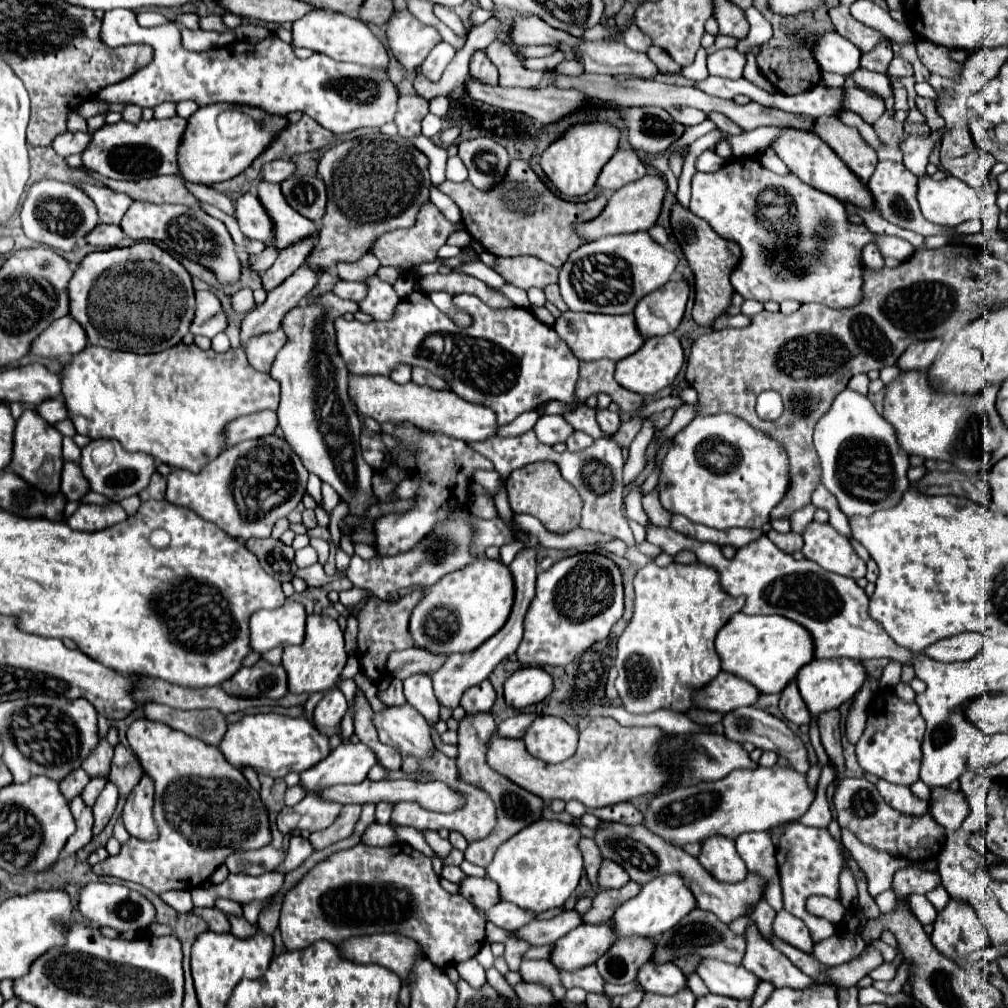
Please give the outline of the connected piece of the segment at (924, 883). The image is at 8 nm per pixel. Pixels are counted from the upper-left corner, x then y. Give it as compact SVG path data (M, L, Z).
M916 865L906 867L906 869L898 869L892 877L892 891L900 897L908 897L912 893L920 893L926 895L928 891L932 891L936 885L940 883L940 877L932 871L924 871Z

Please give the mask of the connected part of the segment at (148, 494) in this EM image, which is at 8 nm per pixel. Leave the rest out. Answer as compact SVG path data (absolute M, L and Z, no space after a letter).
M154 473L154 479L150 481L150 487L146 491L142 491L140 499L148 501L148 499L164 499L166 495L166 479L160 473Z

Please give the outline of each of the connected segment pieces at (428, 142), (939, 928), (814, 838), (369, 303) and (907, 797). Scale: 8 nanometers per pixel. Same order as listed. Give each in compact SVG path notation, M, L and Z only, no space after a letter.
M420 135L414 139L414 145L430 159L430 175L432 175L432 183L438 185L446 179L446 161L448 161L448 153L444 147L436 145L432 139Z
M952 897L934 921L932 943L942 955L958 957L986 947L988 939L982 933L976 911L966 901Z
M798 821L784 823L782 829L784 831L780 833L776 859L778 859L778 875L780 875L780 885L782 885L784 909L808 925L812 940L816 943L835 934L837 925L810 915L806 911L806 899L812 895L828 895L832 899L838 897L838 875L842 869L840 847L826 829L806 827Z
M376 275L364 279L368 285L368 297L358 303L362 313L368 313L374 321L390 321L396 315L396 307L402 301L390 283L380 281Z
M880 779L876 787L890 807L904 811L906 815L922 815L928 811L928 801L916 797L908 785L896 785L896 783L888 783L886 779Z

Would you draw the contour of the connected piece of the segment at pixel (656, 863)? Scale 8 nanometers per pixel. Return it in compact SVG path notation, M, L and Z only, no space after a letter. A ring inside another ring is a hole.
M602 821L598 825L598 835L594 837L594 841L598 841L598 847L602 851L604 859L612 859L616 863L620 863L632 881L644 885L650 879L658 877L658 875L668 875L668 873L676 873L684 879L684 883L690 887L690 891L694 893L698 907L712 911L714 915L718 915L718 919L722 923L730 923L732 919L740 917L746 913L746 907L750 903L756 903L756 899L762 893L762 885L764 881L758 879L758 875L748 875L744 881L740 883L722 883L718 879L714 879L714 875L708 875L708 871L698 863L696 857L684 853L680 847L674 847L670 843L666 843L662 837L654 835L652 831L648 831L642 825L622 825L622 823L606 823Z

